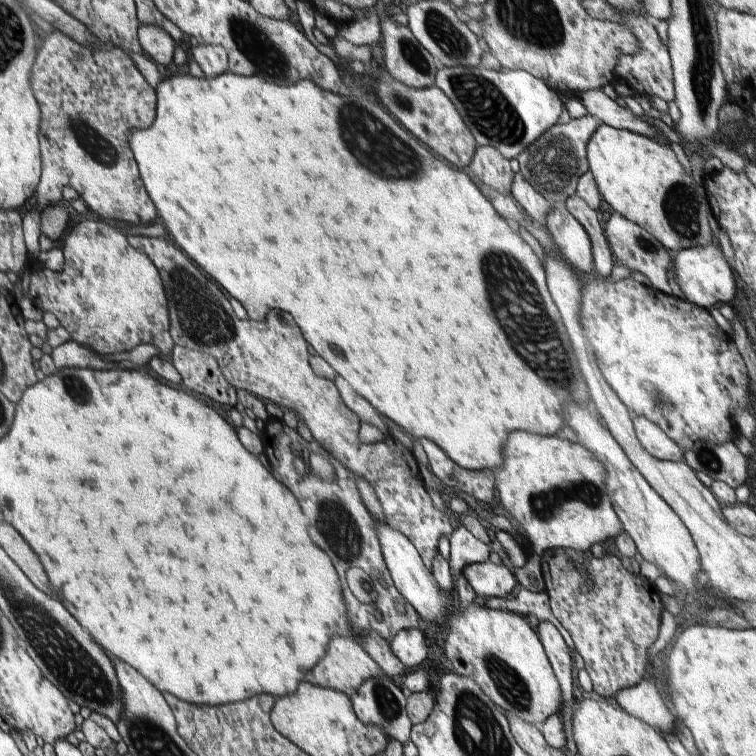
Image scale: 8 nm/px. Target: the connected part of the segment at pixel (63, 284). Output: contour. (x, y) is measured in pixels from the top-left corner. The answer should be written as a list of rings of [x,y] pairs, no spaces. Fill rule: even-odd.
[[[85,220],[78,223],[64,240],[64,265],[61,272],[40,268],[30,271],[30,290],[27,296],[43,312],[50,312],[69,333],[71,341],[85,345],[98,354],[130,352],[143,342],[154,345],[161,356],[170,357],[172,342],[164,284],[151,258],[130,244],[127,235],[106,222]]]

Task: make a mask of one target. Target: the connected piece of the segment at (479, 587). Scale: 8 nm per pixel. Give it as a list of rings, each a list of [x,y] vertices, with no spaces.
[[[490,561],[466,566],[463,574],[476,596],[486,599],[505,598],[514,590],[517,582],[513,570]]]

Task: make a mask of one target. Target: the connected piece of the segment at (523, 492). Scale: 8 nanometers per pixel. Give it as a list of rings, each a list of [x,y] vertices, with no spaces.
[[[526,430],[508,432],[502,448],[503,460],[500,468],[494,468],[495,486],[500,498],[500,512],[514,518],[522,528],[529,553],[542,557],[546,550],[567,548],[576,551],[598,550],[602,542],[616,538],[622,532],[622,524],[612,508],[606,490],[606,468],[588,452],[588,448],[569,442],[558,436],[540,436]]]

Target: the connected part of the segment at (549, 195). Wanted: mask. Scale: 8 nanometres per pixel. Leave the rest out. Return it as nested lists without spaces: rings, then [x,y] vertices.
[[[588,114],[582,118],[571,119],[566,124],[557,123],[548,128],[540,139],[515,157],[520,164],[519,172],[524,176],[524,180],[549,202],[562,204],[568,201],[576,193],[580,176],[588,171],[586,144],[598,126],[600,122]]]

